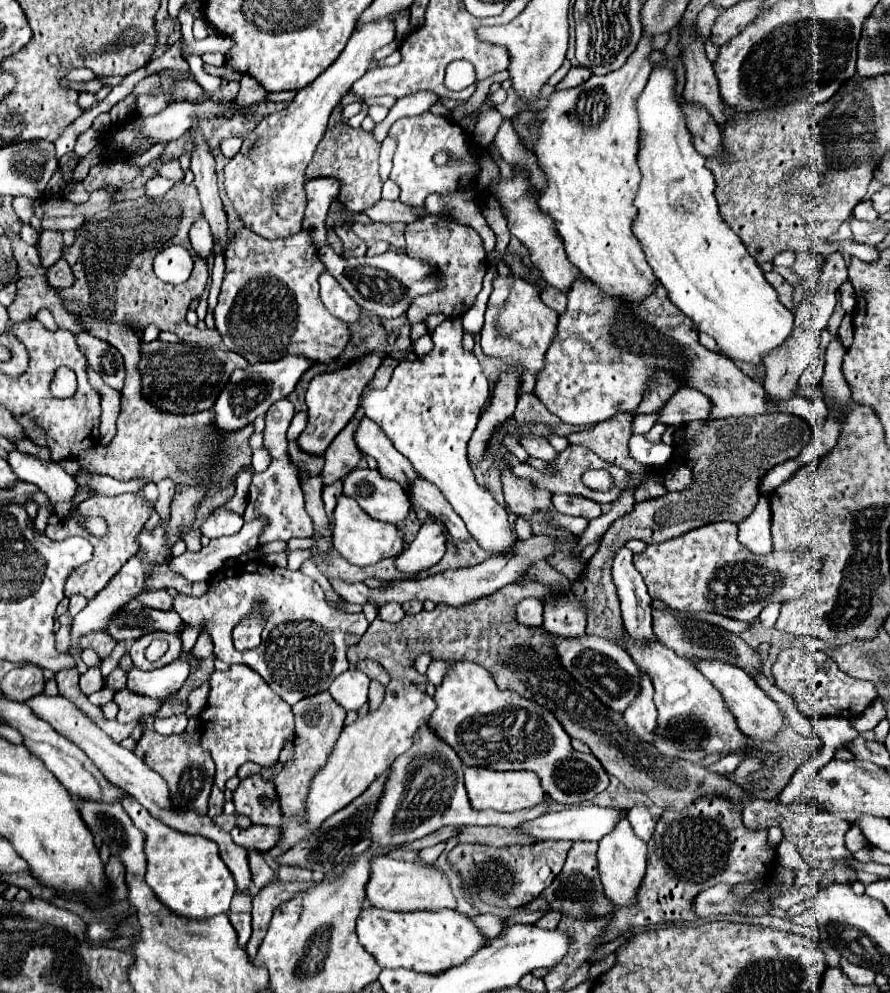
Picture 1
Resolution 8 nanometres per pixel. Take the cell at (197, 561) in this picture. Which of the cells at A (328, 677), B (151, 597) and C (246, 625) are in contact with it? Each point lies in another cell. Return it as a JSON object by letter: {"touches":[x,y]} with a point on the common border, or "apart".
{"A":{"touches":[217,572]},"B":"apart","C":"apart"}

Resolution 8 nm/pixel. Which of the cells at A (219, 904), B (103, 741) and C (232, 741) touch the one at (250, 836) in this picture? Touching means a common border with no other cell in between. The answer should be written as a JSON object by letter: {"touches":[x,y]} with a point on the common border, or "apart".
{"A":"apart","B":{"touches":[236,843]},"C":"apart"}

